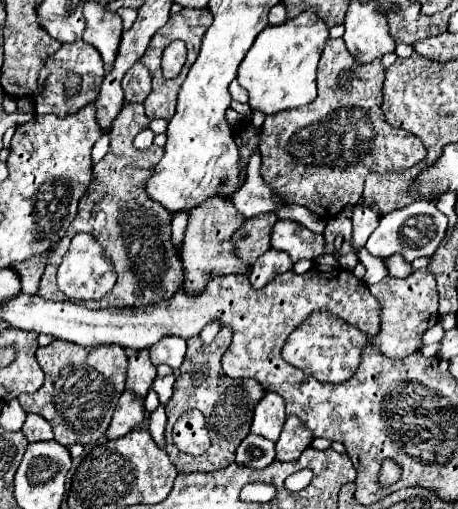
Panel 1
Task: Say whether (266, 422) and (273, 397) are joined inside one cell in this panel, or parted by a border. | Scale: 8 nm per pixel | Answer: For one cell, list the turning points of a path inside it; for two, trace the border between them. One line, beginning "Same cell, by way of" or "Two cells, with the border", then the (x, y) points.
Same cell, by way of (277, 406)

